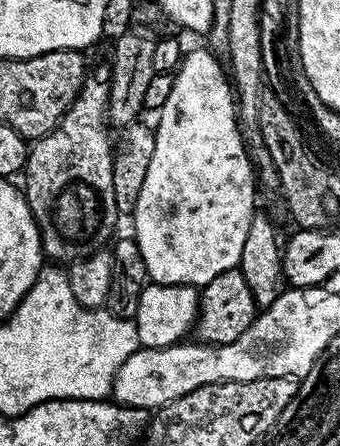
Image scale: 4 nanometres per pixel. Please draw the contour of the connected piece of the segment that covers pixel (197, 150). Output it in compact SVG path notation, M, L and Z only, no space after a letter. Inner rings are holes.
M208 49L186 50L175 72L171 97L161 106L159 115L161 120L155 123L155 154L147 169L147 181L139 189L139 201L131 212L132 234L152 282L184 283L200 289L219 273L232 271L240 264L243 241L247 241L255 214L253 202L259 192L253 160L241 138L235 91L222 60Z

